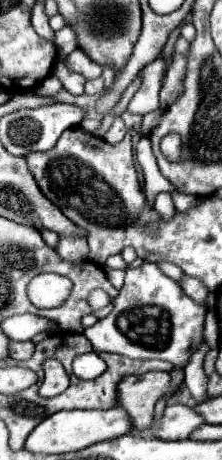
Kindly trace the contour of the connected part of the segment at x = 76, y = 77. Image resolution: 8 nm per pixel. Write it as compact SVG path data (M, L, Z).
M59 55L56 67L54 67L54 75L58 75L66 91L73 95L81 95L84 93L86 79L80 74L68 71L64 65L65 58L66 56Z

